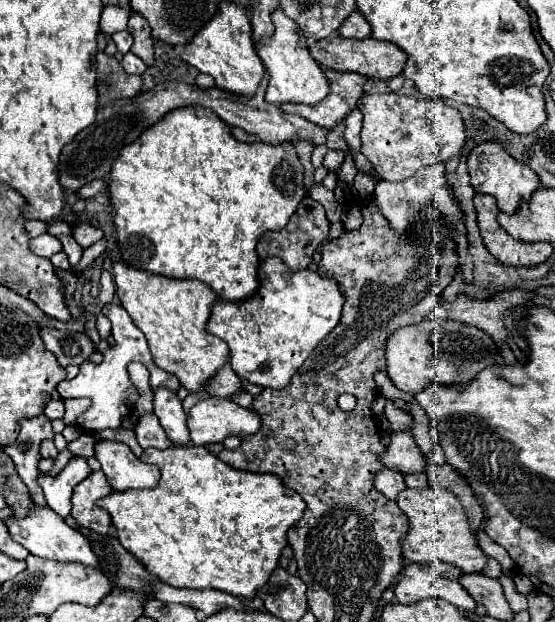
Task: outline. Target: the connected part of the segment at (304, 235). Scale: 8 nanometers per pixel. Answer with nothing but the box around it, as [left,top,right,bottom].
[257,196,331,272]

